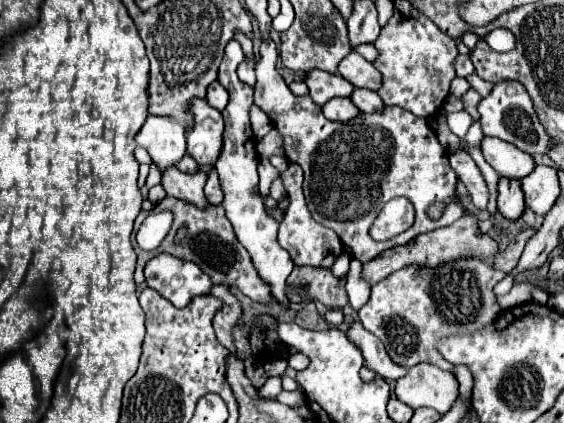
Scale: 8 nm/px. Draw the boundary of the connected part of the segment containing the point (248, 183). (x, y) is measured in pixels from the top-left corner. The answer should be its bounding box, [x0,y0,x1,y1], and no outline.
[216,40,294,308]

